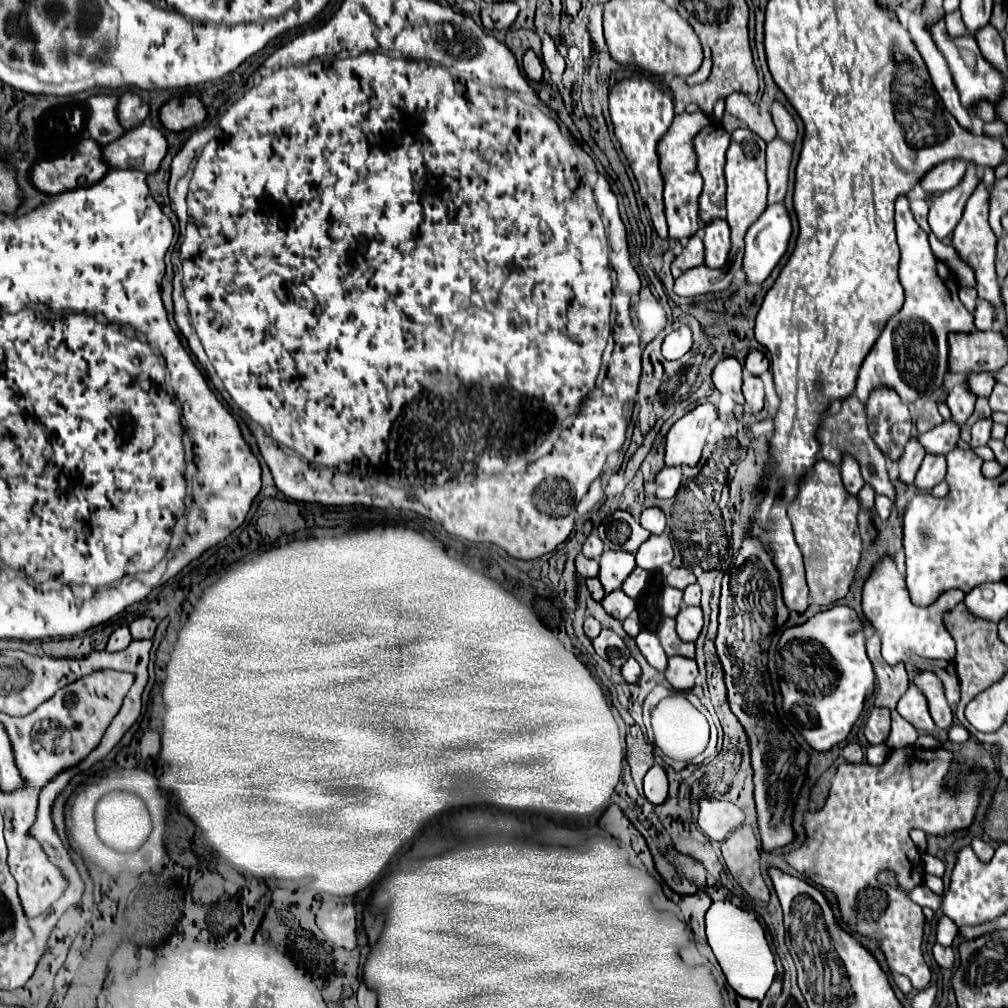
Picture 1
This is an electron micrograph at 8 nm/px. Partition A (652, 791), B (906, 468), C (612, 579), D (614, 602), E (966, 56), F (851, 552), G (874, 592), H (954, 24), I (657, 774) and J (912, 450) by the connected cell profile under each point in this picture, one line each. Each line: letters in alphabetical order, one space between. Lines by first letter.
A I
B J
C
D
E
F
G
H

